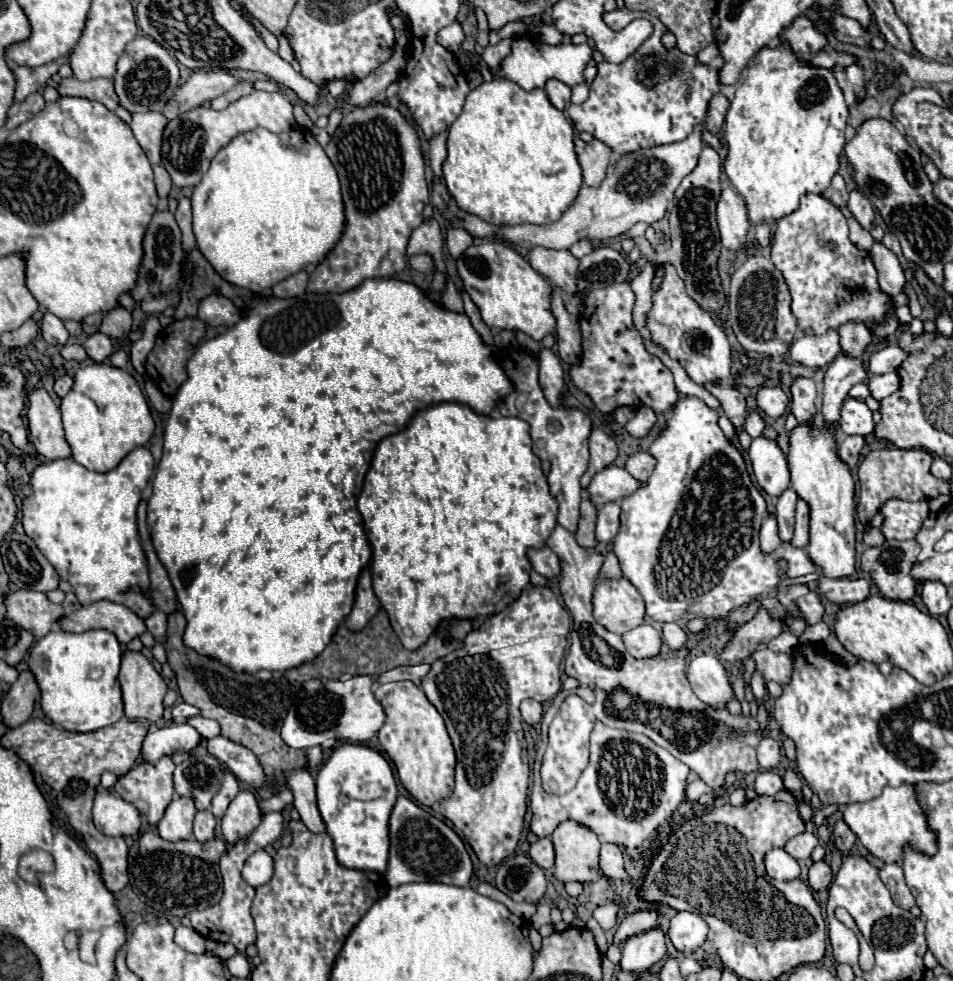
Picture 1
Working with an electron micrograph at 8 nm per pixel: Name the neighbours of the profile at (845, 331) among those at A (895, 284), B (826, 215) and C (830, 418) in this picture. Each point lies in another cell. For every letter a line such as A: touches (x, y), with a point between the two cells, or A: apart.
A: apart
B: touches (854, 321)
C: touches (853, 356)

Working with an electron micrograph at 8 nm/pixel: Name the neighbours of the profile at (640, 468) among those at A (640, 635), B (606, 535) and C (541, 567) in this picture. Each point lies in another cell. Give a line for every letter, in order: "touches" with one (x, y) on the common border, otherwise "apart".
A: apart
B: apart
C: apart

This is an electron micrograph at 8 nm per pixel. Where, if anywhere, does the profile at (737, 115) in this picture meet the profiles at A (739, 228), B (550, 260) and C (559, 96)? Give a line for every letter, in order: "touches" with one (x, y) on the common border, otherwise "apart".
A: touches (744, 205)
B: apart
C: apart

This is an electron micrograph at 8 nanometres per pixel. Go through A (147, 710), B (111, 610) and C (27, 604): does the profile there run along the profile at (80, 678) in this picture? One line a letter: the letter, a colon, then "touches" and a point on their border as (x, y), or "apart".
A: touches (120, 685)
B: touches (90, 630)
C: touches (46, 633)

